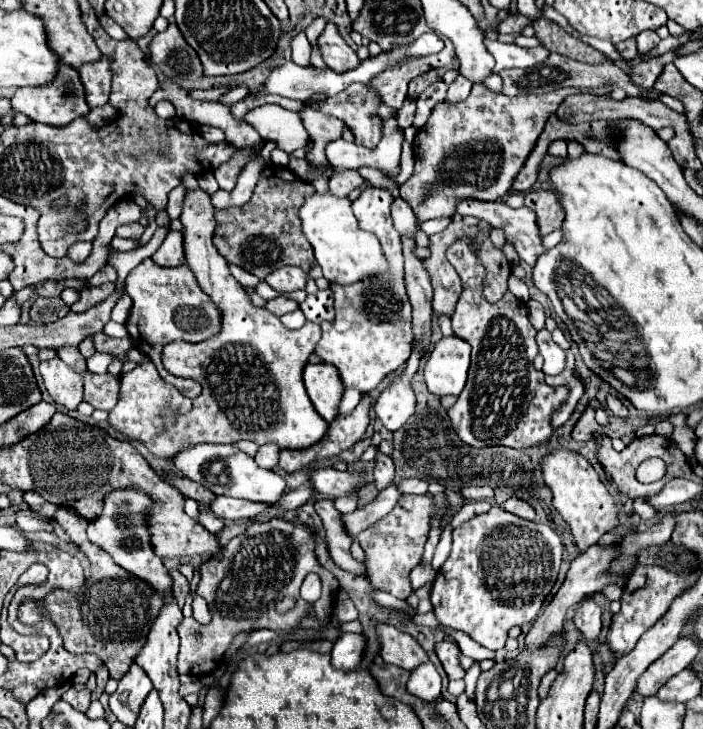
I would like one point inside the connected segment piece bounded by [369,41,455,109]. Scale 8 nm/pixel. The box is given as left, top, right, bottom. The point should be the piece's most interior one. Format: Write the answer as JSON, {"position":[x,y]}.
{"position":[391,85]}

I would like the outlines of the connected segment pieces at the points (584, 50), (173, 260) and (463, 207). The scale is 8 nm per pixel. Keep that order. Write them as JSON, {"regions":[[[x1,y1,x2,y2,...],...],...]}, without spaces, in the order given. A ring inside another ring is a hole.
{"regions":[[[539,19,533,23,533,27,537,33,537,39,541,39,541,43,549,51,557,51,561,55,567,55,567,57,571,57,575,61,583,61,583,63,607,63,609,61,601,51,597,51,597,49,585,45,583,41,571,37,553,21]],[[169,231,161,247,151,257,161,267,177,267,185,263,183,255,183,235,179,231]],[[469,199,459,203,457,213,473,215,477,219,491,223,493,227,501,227,507,235,507,241,515,245,519,257,525,261,537,261,539,255,547,251,539,235,537,215,529,207,511,209,503,201,483,203,483,201]]]}

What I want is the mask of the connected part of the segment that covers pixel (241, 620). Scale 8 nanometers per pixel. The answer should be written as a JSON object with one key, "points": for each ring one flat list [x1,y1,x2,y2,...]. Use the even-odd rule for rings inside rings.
{"points":[[271,519,265,523,253,523,245,533,233,537,223,549,221,555,205,559,199,565,201,579,195,593,205,597,211,611,211,623,201,625,195,619,183,619,177,627,181,637,179,649,179,675,203,677,215,671,223,653,237,633,251,629,273,629,273,631,291,631,307,617,309,603,299,597,299,587,307,573,317,573,323,583,323,595,315,603,315,617,329,617,329,609,335,605,339,581,327,569,317,563,315,557,315,531,309,527,293,525,283,519],[283,597,295,597,297,605,293,611,279,615,275,611,277,601]]}

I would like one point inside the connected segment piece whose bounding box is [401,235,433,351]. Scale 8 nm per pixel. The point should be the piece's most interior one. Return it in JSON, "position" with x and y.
{"position":[420,292]}

